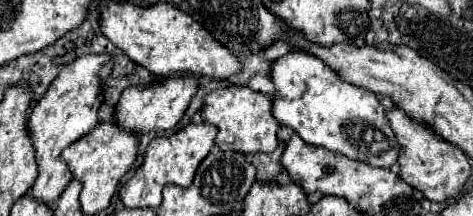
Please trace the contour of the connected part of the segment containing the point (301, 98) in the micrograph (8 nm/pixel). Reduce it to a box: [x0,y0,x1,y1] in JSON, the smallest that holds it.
[269,51,399,167]

